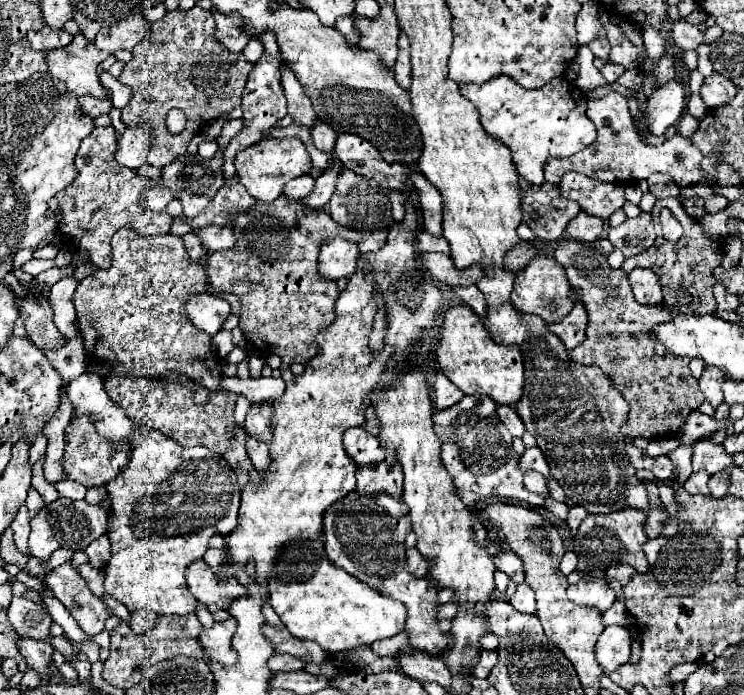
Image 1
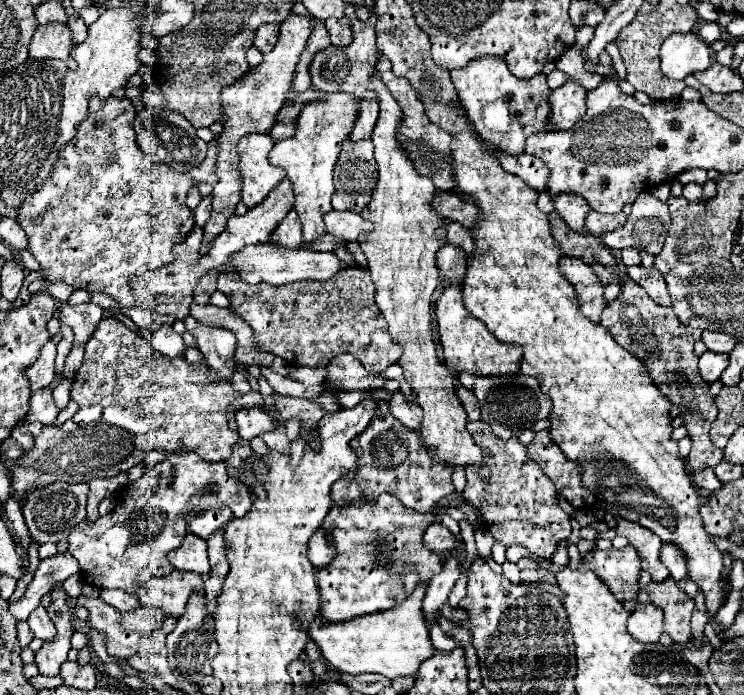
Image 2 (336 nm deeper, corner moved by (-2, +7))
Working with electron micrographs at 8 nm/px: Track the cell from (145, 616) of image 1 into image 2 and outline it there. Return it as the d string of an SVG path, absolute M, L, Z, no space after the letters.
M101 590L99 598L119 612L131 612L131 610L141 606L139 598L135 594L129 594L129 592L123 592L123 590Z

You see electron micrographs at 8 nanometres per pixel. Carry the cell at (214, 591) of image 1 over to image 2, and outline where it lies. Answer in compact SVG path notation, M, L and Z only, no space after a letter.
M187 534L183 544L169 552L169 562L177 570L189 570L197 574L208 574L210 572L210 563L207 560L207 542Z

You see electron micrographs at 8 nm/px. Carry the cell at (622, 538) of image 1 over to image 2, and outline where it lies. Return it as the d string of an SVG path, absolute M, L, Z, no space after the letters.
M623 518L617 520L615 532L619 536L625 536L631 542L631 546L637 550L637 554L641 558L641 568L647 570L655 582L661 582L669 576L667 568L659 560L659 548L661 548L659 536L655 536L651 530L639 526L635 522L627 522Z

